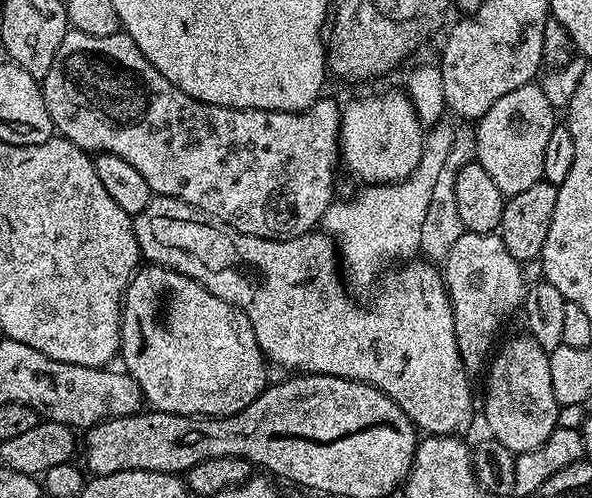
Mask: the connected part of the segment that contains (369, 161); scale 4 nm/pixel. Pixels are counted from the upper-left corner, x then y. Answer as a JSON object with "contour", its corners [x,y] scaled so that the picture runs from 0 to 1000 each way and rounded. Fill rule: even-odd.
{"contour":[[[686,185],[647,187],[642,195],[613,195],[608,203],[581,209],[573,237],[576,323],[588,331],[613,367],[622,371],[669,369],[686,359],[711,319],[718,259],[699,223]]]}

